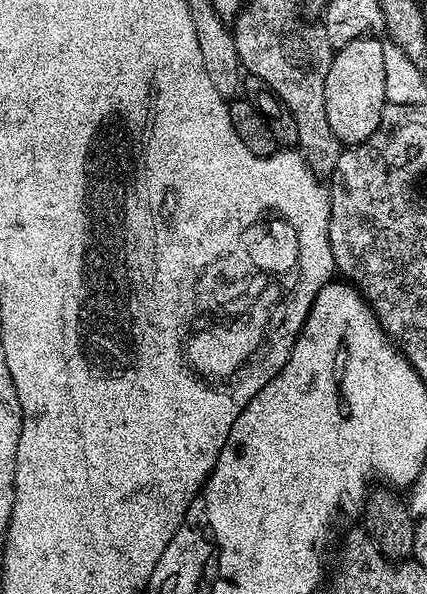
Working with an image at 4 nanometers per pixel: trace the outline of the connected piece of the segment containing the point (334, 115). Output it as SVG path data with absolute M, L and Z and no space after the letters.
M366 36L365 38L357 38L357 42L349 42L344 48L338 49L331 57L331 65L329 66L329 74L325 78L325 115L329 117L329 127L332 128L333 134L339 139L340 145L350 146L352 144L360 144L365 142L377 130L377 126L381 126L381 114L383 107L388 104L387 95L385 94L385 54L383 53L384 41L382 39Z

